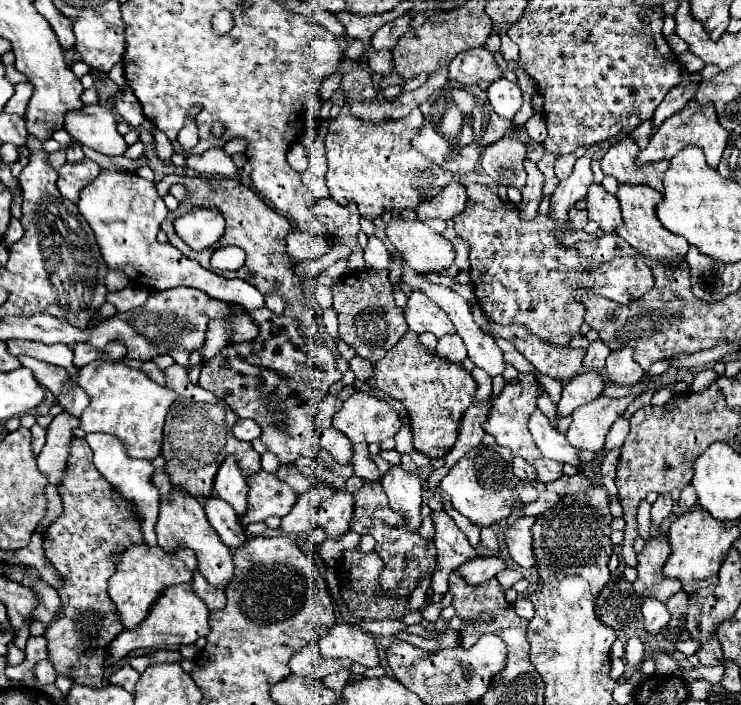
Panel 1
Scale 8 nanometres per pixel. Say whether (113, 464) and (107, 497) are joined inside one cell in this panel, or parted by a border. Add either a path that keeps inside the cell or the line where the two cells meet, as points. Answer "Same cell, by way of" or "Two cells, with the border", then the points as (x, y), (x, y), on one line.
Two cells, with the border (85, 439), (91, 447), (92, 461), (95, 464), (95, 468), (97, 468), (105, 480), (109, 481), (110, 487), (113, 487), (131, 504), (139, 522)

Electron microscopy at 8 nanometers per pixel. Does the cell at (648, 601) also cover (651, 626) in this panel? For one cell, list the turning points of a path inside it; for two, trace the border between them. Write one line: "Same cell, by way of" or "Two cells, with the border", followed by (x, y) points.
Same cell, by way of (650, 626)

